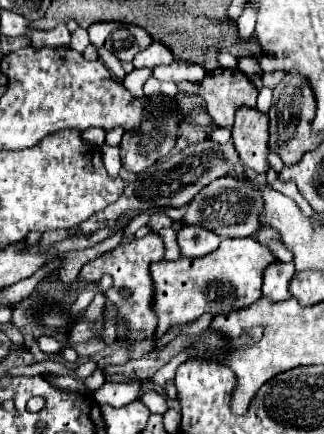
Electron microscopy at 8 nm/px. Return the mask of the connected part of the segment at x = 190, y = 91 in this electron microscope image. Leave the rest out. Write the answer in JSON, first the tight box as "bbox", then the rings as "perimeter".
{"bbox":[178,68,258,128],"perimeter":[[[216,68],[208,72],[200,84],[180,82],[178,92],[202,98],[212,120],[224,128],[232,128],[238,106],[256,108],[258,98],[252,80],[238,68]]]}

